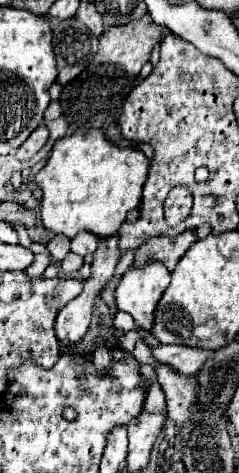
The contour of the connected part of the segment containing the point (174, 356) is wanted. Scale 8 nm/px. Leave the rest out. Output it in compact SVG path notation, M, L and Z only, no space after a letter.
M161 344L159 348L153 350L153 354L155 354L157 362L171 364L181 374L197 374L201 370L203 362L207 362L207 358L211 358L211 354L215 354L215 350L201 350L201 348L191 348L191 346L165 346L165 344Z

